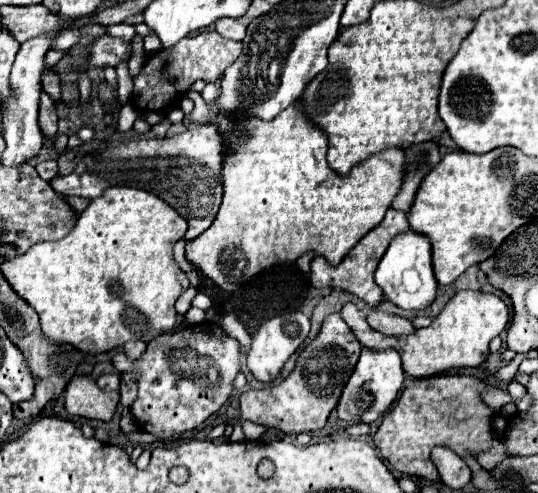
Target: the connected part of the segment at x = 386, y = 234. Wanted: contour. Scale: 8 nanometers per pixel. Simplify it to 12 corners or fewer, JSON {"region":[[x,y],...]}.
{"region":[[403,212],[357,242],[339,266],[317,256],[315,288],[341,288],[377,306],[383,300],[375,268],[395,236],[409,230]]}

